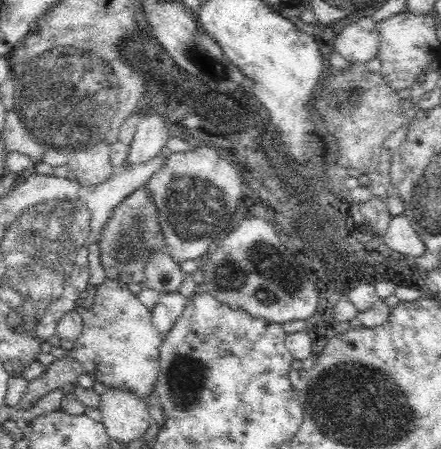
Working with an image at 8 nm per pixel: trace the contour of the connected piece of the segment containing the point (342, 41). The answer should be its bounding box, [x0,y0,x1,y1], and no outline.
[333,17,379,63]

